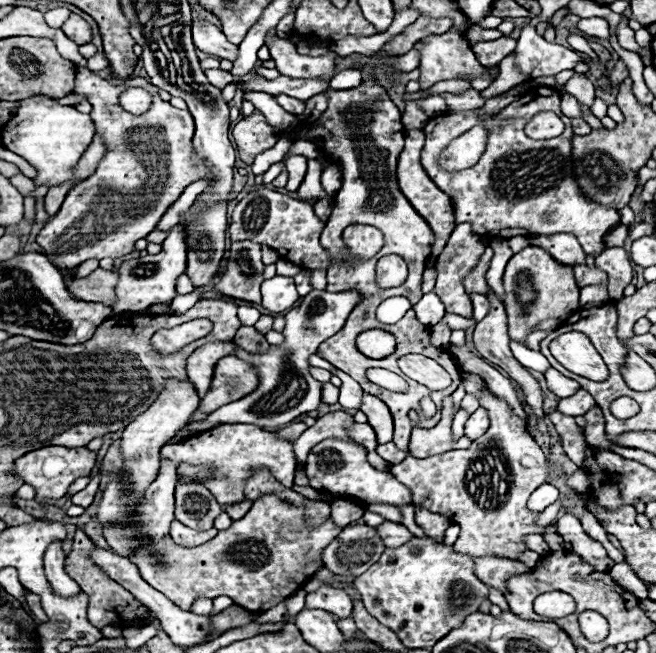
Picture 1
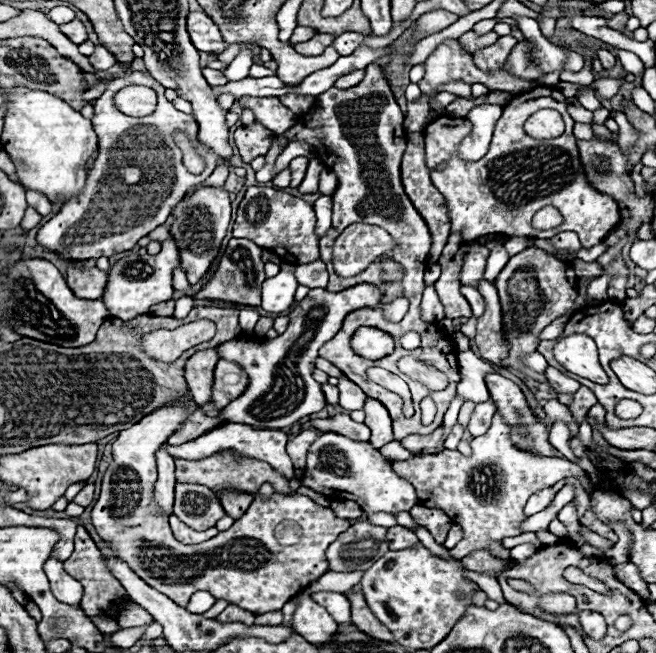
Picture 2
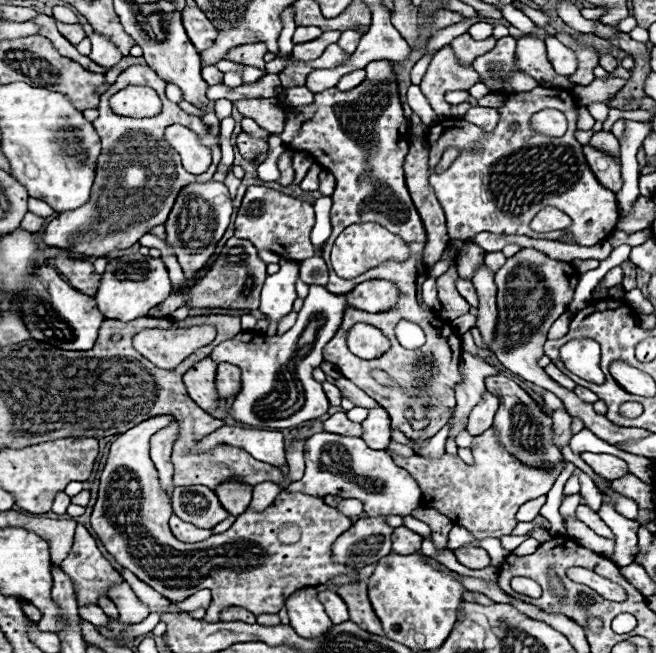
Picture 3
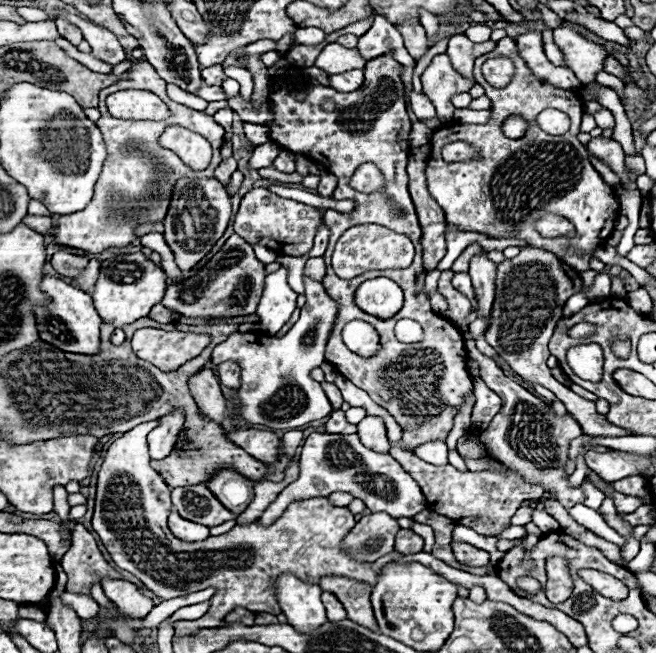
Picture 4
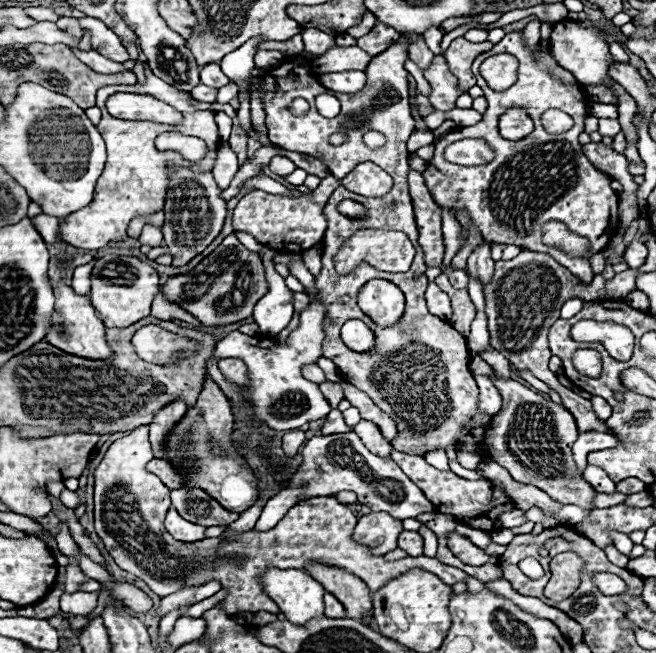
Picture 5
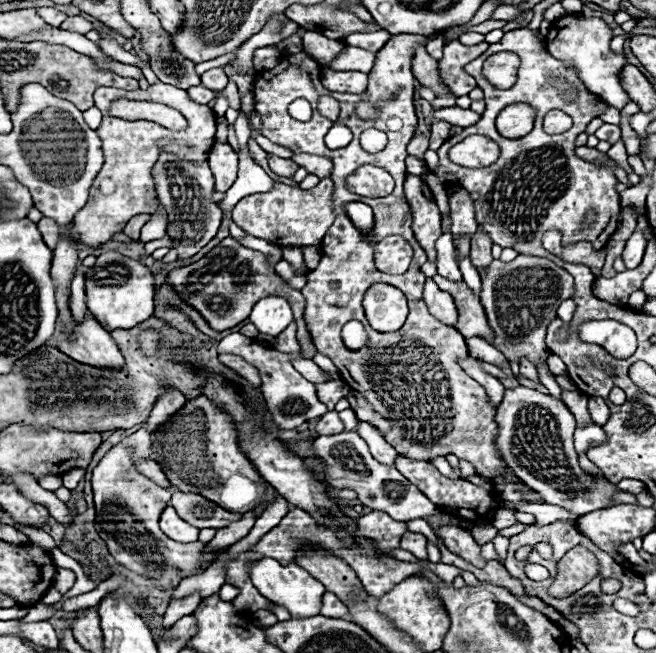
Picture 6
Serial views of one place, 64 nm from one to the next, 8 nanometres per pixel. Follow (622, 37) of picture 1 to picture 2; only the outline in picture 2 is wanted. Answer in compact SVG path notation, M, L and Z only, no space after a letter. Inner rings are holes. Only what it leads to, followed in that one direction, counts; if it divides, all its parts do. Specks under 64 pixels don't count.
M625 12L616 13L611 19L607 19L607 26L613 30L620 30L620 32L624 32L624 34L628 34L628 36L632 36L630 32L626 32L625 24L629 16Z

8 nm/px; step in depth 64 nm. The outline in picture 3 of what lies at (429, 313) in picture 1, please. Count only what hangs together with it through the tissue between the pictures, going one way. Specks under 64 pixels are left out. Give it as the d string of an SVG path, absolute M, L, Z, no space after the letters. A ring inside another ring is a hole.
M428 276L422 284L422 296L424 296L424 302L428 304L428 308L438 314L440 312L440 302L436 302L436 278L434 276Z

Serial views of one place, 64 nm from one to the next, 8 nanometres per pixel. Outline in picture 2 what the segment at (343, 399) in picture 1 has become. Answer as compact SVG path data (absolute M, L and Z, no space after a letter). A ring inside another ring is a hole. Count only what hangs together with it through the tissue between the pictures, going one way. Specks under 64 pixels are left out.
M340 376L340 406L346 410L360 410L364 406L364 398L366 394L354 384L350 382L346 376Z

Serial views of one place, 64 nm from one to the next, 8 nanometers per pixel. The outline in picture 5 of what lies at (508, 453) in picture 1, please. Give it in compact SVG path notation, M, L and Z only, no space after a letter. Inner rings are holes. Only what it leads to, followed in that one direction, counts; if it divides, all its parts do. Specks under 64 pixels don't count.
M398 450L392 452L392 460L396 460L396 464L402 468L402 472L406 476L410 476L410 480L426 494L426 498L434 504L436 512L452 514L466 526L472 526L472 528L478 528L478 530L496 530L496 528L500 528L498 516L502 512L514 510L514 504L506 496L500 482L494 482L494 480L476 480L476 482L464 480L464 478L456 476L454 472L436 470L422 456L410 456L410 454L404 454L404 452L398 452ZM614 492L614 494L596 494L596 506L598 506L598 508L614 506L614 504L626 502L626 498L628 498L628 496L620 494L620 492Z

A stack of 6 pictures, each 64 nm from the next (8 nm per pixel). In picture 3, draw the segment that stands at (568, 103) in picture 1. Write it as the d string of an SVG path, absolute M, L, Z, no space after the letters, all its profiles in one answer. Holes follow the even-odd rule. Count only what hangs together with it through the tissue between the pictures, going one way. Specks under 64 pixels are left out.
M580 106L580 110L578 110L578 128L580 130L592 130L594 122L596 120L590 116L590 112L584 106Z

